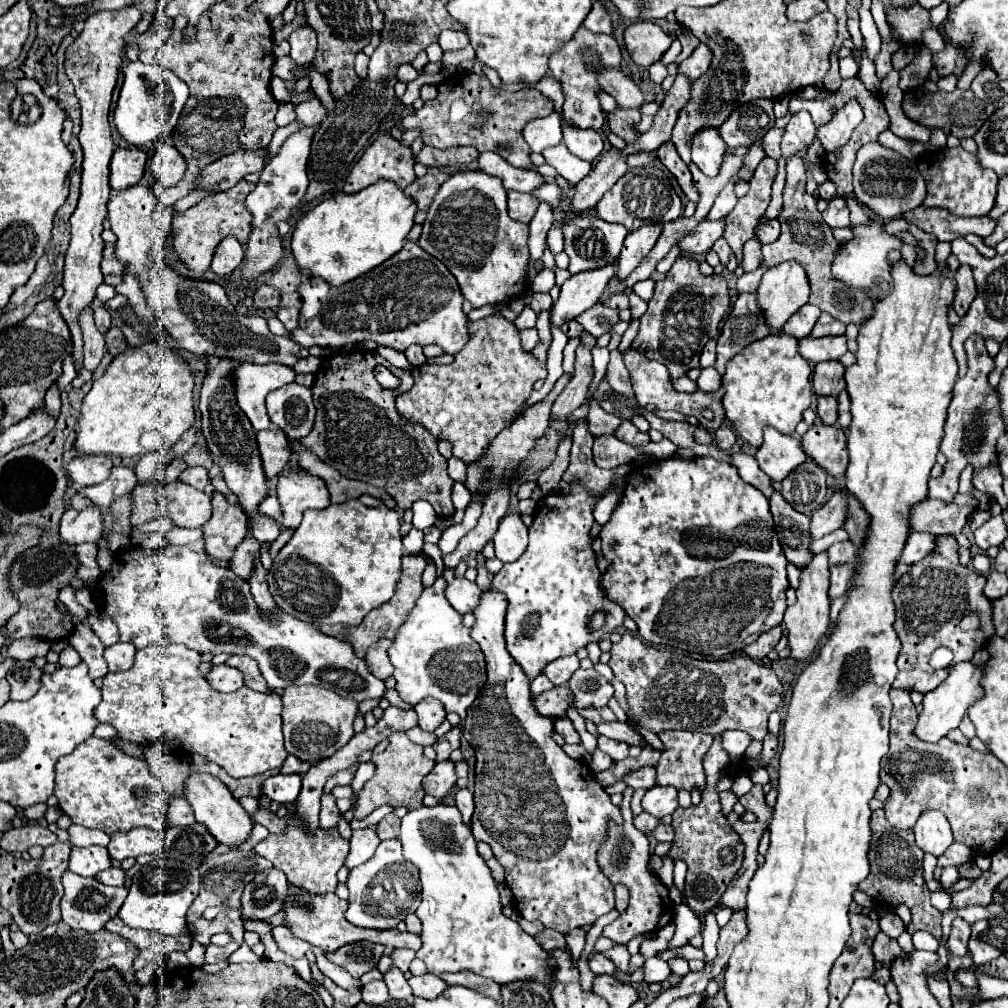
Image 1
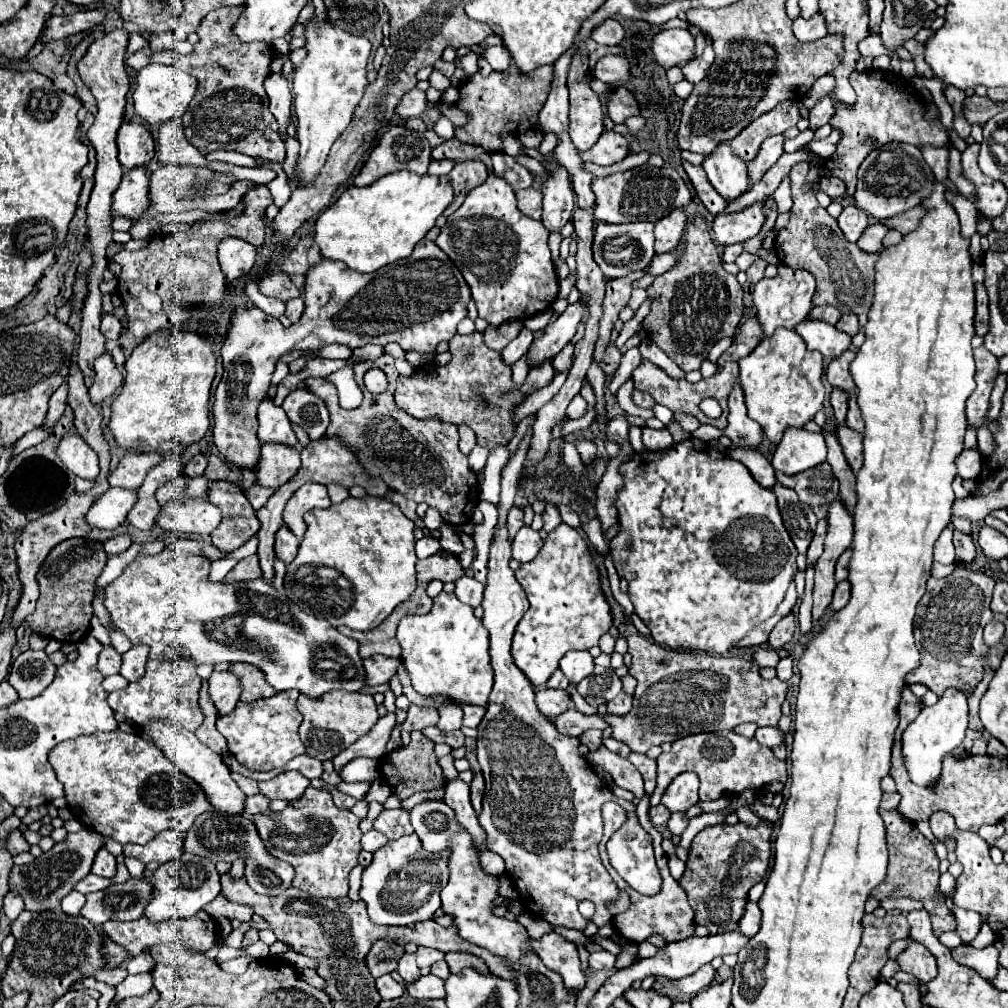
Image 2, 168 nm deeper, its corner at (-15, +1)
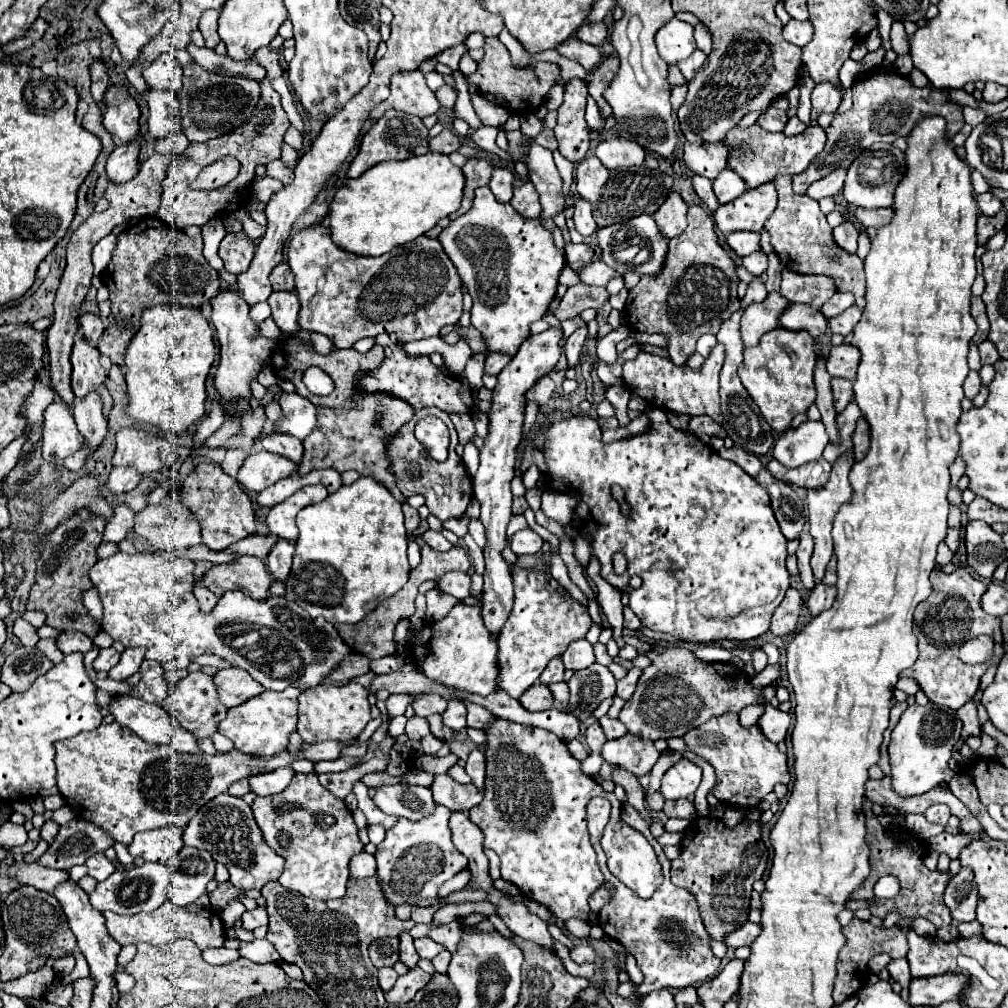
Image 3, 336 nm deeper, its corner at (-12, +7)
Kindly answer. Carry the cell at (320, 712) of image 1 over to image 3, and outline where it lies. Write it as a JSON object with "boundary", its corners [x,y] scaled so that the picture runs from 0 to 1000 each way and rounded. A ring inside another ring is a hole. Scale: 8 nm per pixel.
{"boundary":[[[316,678],[311,686],[301,686],[297,689],[297,719],[295,727],[303,737],[316,735],[348,735],[358,729],[362,719],[368,715],[366,709],[366,686],[356,678],[332,680],[332,678]]]}

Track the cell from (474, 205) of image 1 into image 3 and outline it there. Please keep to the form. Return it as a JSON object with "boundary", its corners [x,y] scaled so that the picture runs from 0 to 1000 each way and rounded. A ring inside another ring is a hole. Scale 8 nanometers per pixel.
{"boundary":[[[479,184],[471,188],[467,207],[461,213],[447,219],[445,225],[438,229],[436,241],[453,265],[457,279],[469,295],[467,320],[479,330],[485,348],[511,352],[515,342],[525,334],[525,322],[543,311],[545,301],[549,299],[555,283],[555,271],[561,265],[559,249],[551,245],[547,229],[543,229],[535,217],[521,217],[505,201],[493,199],[485,184]]]}

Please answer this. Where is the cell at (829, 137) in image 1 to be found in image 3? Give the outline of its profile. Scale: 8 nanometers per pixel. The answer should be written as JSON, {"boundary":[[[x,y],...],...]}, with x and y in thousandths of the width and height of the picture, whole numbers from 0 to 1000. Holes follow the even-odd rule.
{"boundary":[[[751,124],[741,126],[741,128],[727,126],[719,136],[719,142],[725,144],[723,166],[731,170],[743,186],[753,186],[761,180],[767,180],[769,174],[791,174],[799,170],[799,166],[803,166],[807,156],[816,150],[818,140],[820,140],[818,128],[813,124],[801,126],[797,132],[789,136],[779,136],[777,132],[755,130],[755,126]]]}

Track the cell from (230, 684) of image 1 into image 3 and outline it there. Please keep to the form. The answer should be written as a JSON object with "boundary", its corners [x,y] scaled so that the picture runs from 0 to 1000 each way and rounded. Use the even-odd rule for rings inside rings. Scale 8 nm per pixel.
{"boundary":[[[191,666],[170,682],[170,688],[162,701],[168,705],[168,709],[172,709],[172,713],[176,713],[176,717],[180,717],[180,721],[184,721],[186,725],[191,725],[191,729],[199,733],[199,731],[209,731],[215,725],[215,719],[223,713],[225,701],[215,691],[217,688],[215,688],[211,670],[205,670],[201,666]]]}

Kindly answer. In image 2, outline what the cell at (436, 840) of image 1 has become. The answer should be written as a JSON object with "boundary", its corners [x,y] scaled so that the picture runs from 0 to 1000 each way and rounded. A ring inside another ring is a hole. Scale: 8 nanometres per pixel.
{"boundary":[[[421,795],[405,805],[411,826],[417,830],[423,844],[446,842],[446,874],[438,882],[438,900],[444,908],[450,908],[450,916],[458,932],[484,941],[504,953],[514,953],[522,943],[526,943],[524,924],[514,914],[504,914],[500,910],[488,908],[488,894],[494,890],[494,872],[482,868],[476,860],[476,846],[468,840],[466,828],[452,816],[448,803],[440,795]]]}

